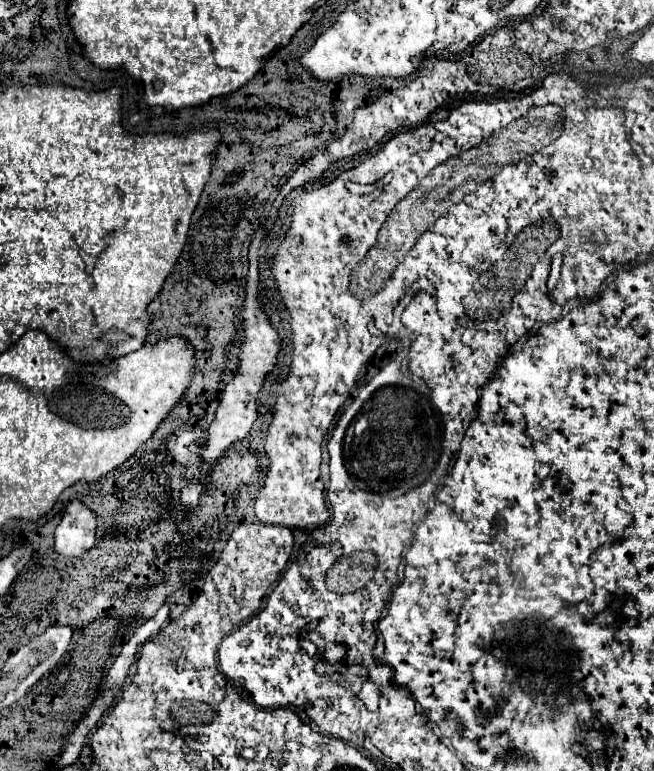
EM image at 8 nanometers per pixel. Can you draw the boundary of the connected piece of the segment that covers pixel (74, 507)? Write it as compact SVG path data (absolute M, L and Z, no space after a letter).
M72 501L56 527L56 553L66 557L80 557L96 543L96 513L88 509L82 501Z

